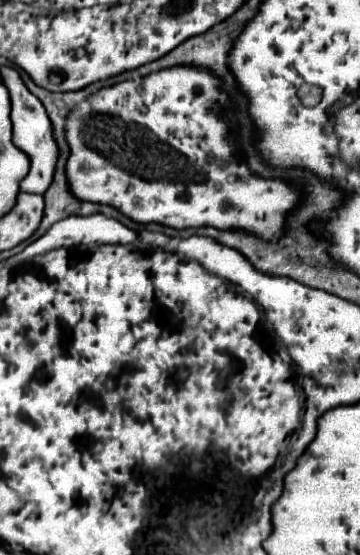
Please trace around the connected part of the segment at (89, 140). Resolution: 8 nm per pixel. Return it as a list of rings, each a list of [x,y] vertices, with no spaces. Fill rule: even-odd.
[[[168,68],[142,80],[102,88],[86,104],[72,110],[66,130],[72,150],[66,164],[72,194],[80,200],[110,204],[140,224],[158,222],[178,230],[196,226],[248,228],[262,238],[276,236],[288,210],[298,204],[298,192],[282,180],[252,176],[248,166],[234,158],[230,124],[218,118],[220,108],[228,108],[230,102],[216,88],[218,82],[212,76],[204,68]]]

